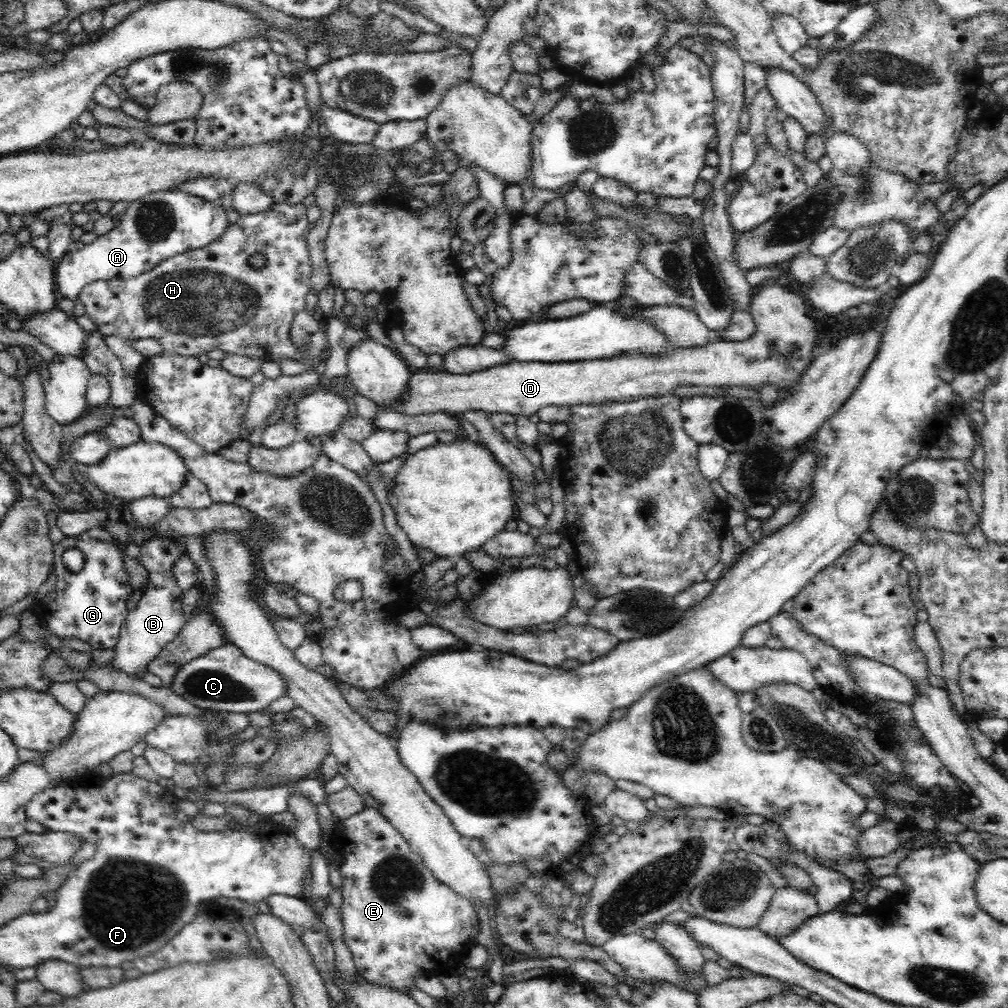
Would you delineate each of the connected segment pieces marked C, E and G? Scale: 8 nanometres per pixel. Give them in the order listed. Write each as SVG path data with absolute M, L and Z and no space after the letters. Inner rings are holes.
M228 642L180 666L168 687L198 708L240 713L266 708L284 695L284 679L278 671L245 657L238 647Z
M366 803L363 810L352 814L348 820L340 821L331 835L334 839L330 841L329 848L342 858L338 869L342 876L343 905L340 913L343 938L352 953L358 976L388 989L406 990L410 986L414 988L414 976L454 970L460 958L473 948L472 933L480 925L469 900L438 880L411 850L396 827Z
M82 537L76 538L73 545L72 538L65 538L53 547L53 566L56 568L58 582L52 592L41 598L41 604L35 613L40 626L46 630L46 634L58 638L78 638L95 649L114 648L129 613L126 610L126 598L132 592L128 584L128 574L122 570L122 550L102 540L82 542ZM67 548L76 548L82 552L82 570L72 572L62 568L61 558Z

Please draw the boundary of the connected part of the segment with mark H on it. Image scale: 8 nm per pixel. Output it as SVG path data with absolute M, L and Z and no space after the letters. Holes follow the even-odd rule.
M280 203L272 204L264 212L258 212L258 214L240 215L236 223L229 224L222 233L222 236L218 240L213 240L206 248L192 250L192 252L186 252L185 254L162 261L156 265L156 268L150 269L148 272L142 273L137 277L109 281L92 281L79 294L80 302L85 307L84 316L88 316L95 325L96 331L103 337L120 336L126 340L152 338L160 342L162 351L178 353L178 355L183 357L198 357L212 350L223 350L224 352L229 352L229 354L242 355L252 359L262 359L263 361L278 362L280 356L282 358L294 358L294 356L298 356L298 351L296 351L296 347L292 345L290 340L291 322L293 321L293 316L296 316L298 311L303 310L304 300L306 300L307 294L312 289L310 281L310 278L312 278L312 262L310 261L311 256L306 240L306 236L310 232L310 221L308 221L308 216L306 215L306 207L303 203L295 205ZM255 253L260 253L268 259L267 265L263 269L254 269L254 267L246 263L249 257Z

